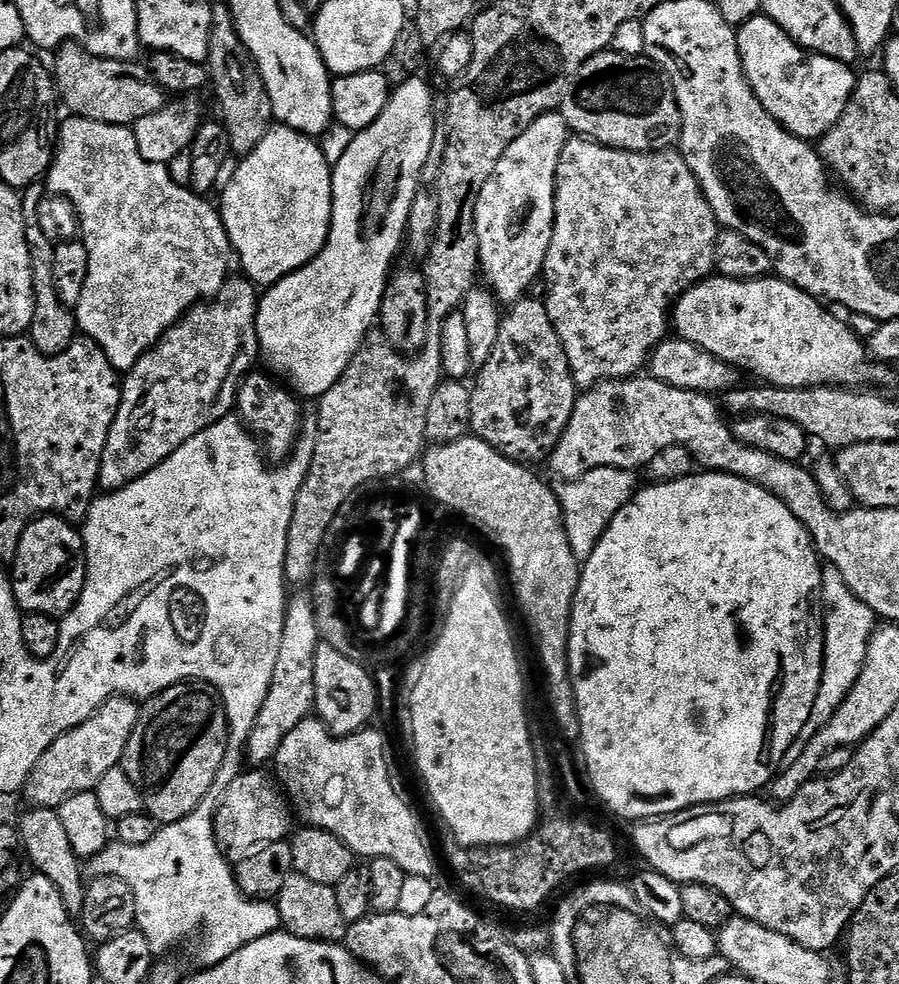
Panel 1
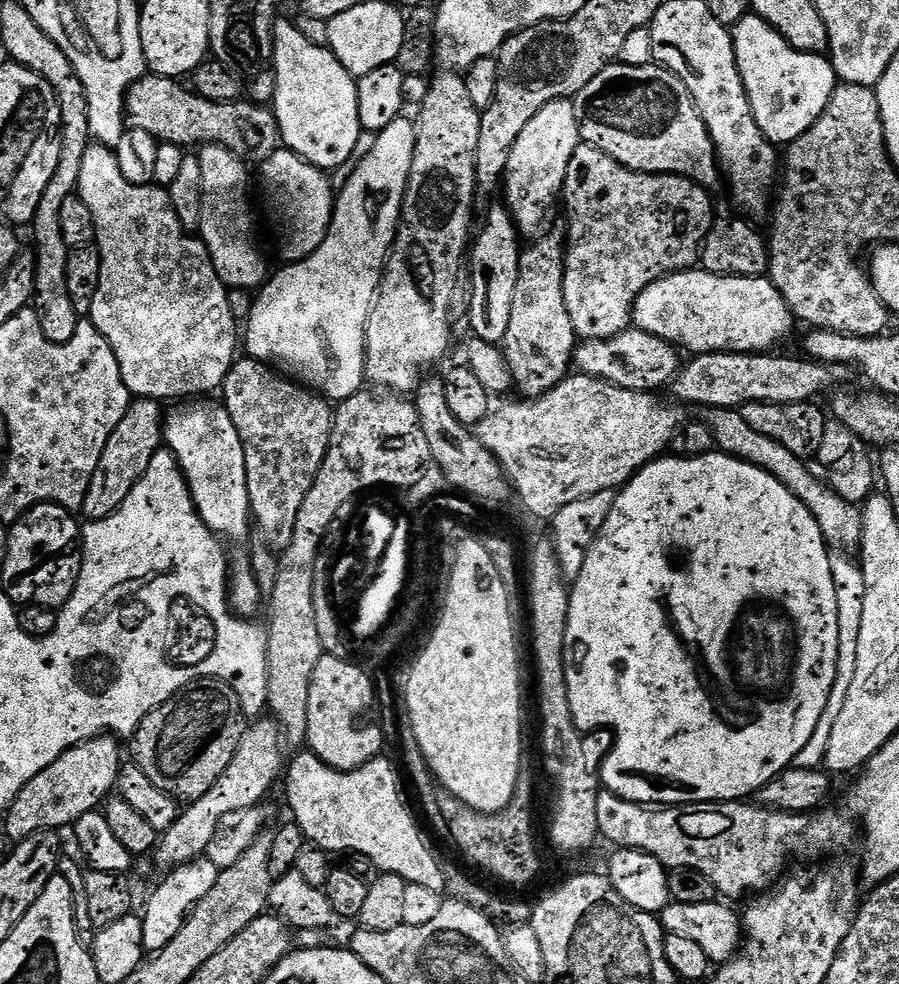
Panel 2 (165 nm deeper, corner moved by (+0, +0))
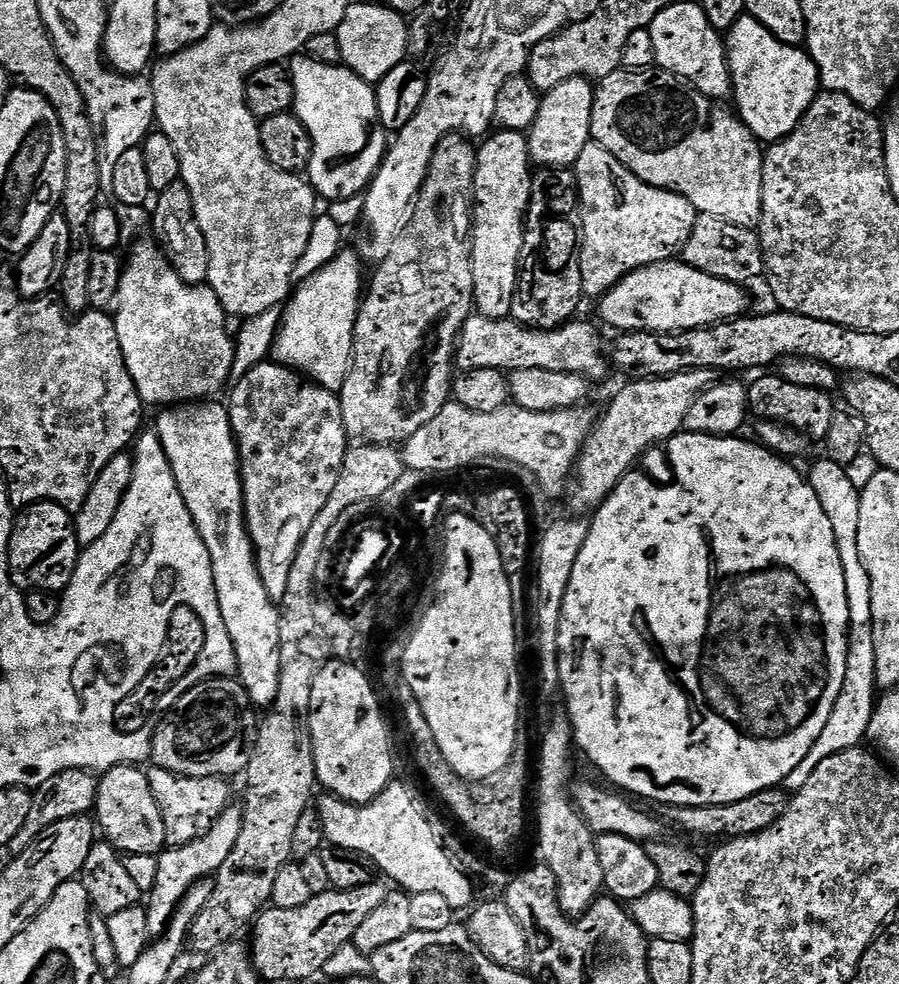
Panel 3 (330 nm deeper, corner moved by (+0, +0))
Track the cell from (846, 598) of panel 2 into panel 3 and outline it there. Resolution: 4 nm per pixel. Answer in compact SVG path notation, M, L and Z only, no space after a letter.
M823 458L806 472L808 484L818 494L818 502L822 502L822 510L826 518L830 518L830 526L834 530L834 538L838 546L838 558L842 558L842 574L846 574L846 602L850 610L848 619L848 657L846 658L846 682L842 682L842 694L838 694L840 712L830 714L830 722L826 730L810 746L810 754L784 779L783 787L795 794L802 786L806 786L806 778L814 774L818 762L830 758L839 752L857 747L865 739L860 728L870 726L871 716L868 708L874 712L878 703L876 671L874 670L874 630L870 614L870 574L866 574L866 566L862 566L862 554L858 554L858 506L860 505L860 489L846 478L846 470L840 463L831 458Z

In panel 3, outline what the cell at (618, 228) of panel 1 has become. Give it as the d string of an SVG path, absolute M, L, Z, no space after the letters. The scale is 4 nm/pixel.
M595 142L578 154L574 171L580 194L580 273L585 297L599 298L626 274L673 259L683 249L698 215L685 196L642 182Z

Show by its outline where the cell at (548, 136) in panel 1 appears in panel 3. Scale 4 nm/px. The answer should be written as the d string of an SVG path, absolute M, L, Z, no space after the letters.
M579 76L570 78L554 90L543 93L538 110L538 118L534 118L528 137L528 155L533 165L546 168L567 168L575 165L578 154L592 140L592 107L594 106L593 81Z

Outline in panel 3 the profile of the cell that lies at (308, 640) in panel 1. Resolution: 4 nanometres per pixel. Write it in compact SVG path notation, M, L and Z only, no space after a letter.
M229 806L223 814L217 818L212 826L192 842L186 842L186 846L177 848L165 847L158 857L158 878L154 878L152 891L147 893L146 930L149 937L155 938L163 935L176 912L177 905L190 889L199 880L215 877L216 872L226 862L230 850L234 850L234 842L238 842L238 834L242 832L243 807Z

